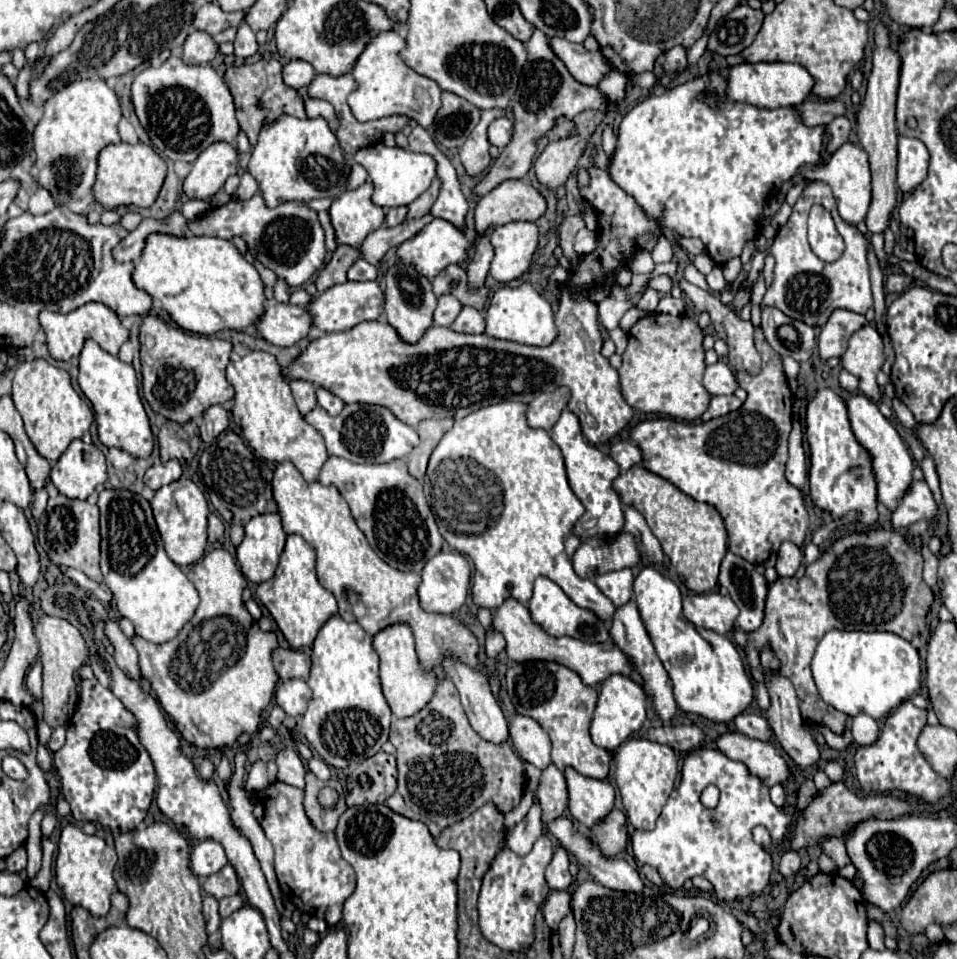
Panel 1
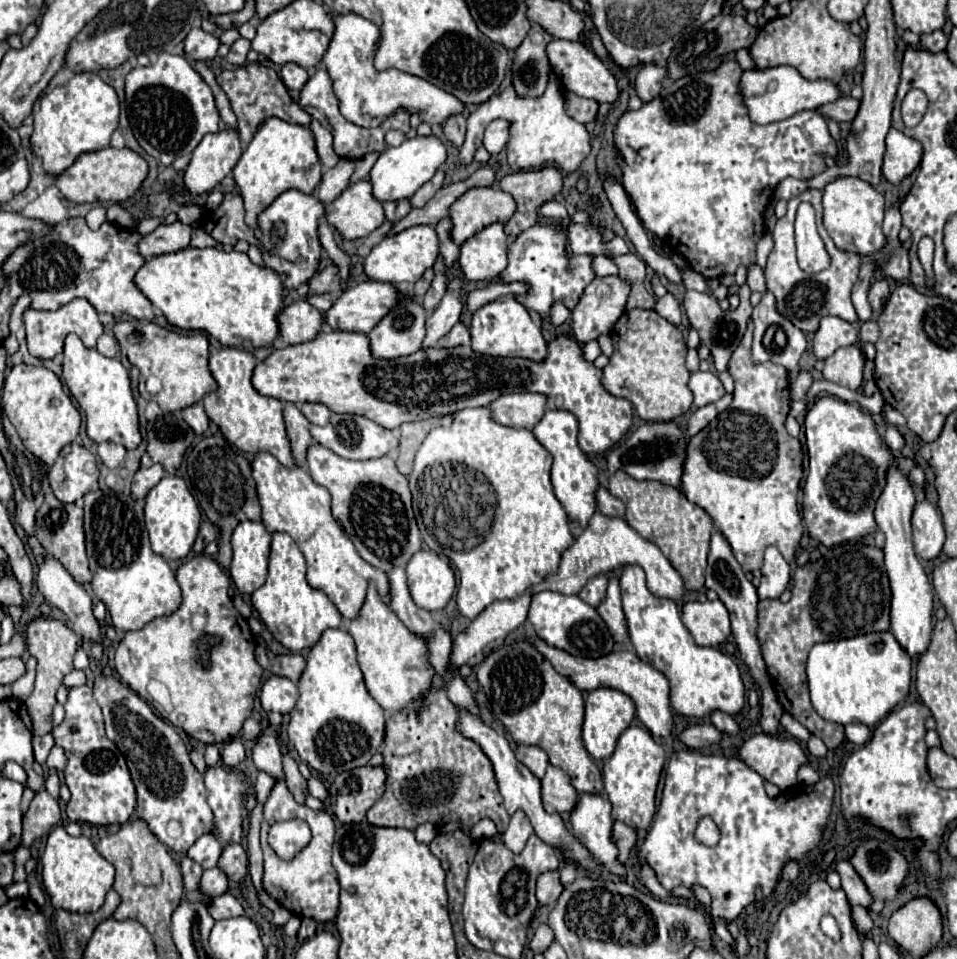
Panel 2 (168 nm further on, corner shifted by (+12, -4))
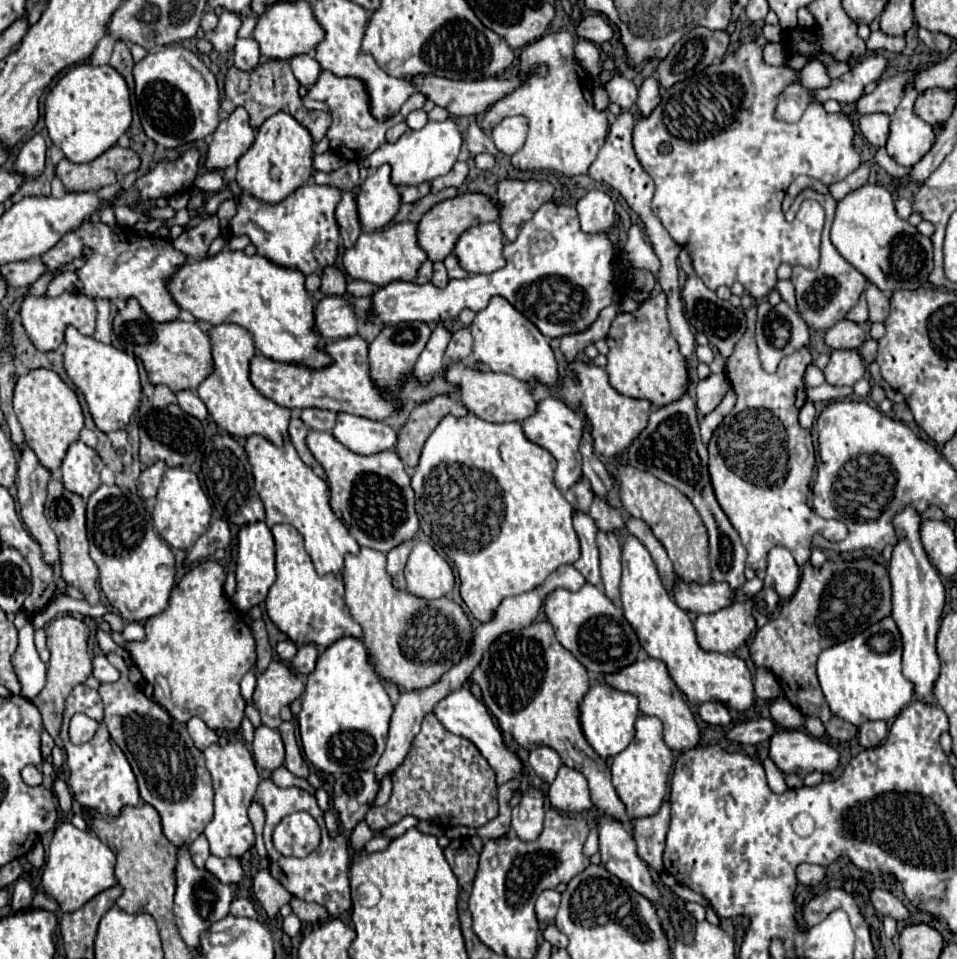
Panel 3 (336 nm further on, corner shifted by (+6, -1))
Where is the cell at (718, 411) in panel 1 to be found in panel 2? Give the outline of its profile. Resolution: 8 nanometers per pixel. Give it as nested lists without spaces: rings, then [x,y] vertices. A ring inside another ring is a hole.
[[[725,394],[721,400],[713,402],[713,404],[707,404],[707,406],[703,406],[703,408],[693,410],[693,414],[691,414],[691,418],[689,418],[689,424],[687,424],[687,434],[689,434],[689,436],[695,436],[699,430],[703,430],[717,414],[721,414],[723,410],[729,408],[731,400],[733,400],[733,396],[731,396],[731,394]]]

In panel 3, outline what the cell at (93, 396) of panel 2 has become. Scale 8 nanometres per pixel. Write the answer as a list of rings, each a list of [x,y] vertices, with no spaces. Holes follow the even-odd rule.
[[[75,327],[65,331],[65,369],[75,387],[85,395],[89,411],[99,431],[109,433],[117,429],[125,429],[131,421],[131,415],[137,411],[141,403],[141,381],[137,363],[127,353],[115,349],[113,345],[105,345],[93,337],[81,335]]]

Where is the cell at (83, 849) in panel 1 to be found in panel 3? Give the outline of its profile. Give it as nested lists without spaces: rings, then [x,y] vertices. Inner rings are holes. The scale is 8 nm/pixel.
[[[63,823],[55,829],[49,855],[43,867],[43,889],[51,895],[63,911],[81,909],[89,899],[115,885],[115,853],[99,841],[92,830],[79,830],[71,823]]]

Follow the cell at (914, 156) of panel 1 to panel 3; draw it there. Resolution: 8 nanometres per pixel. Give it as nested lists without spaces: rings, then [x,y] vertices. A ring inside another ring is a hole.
[[[911,89],[903,95],[895,113],[891,115],[891,133],[887,139],[887,155],[903,167],[913,167],[929,151],[935,139],[933,127],[913,115],[917,91]]]

